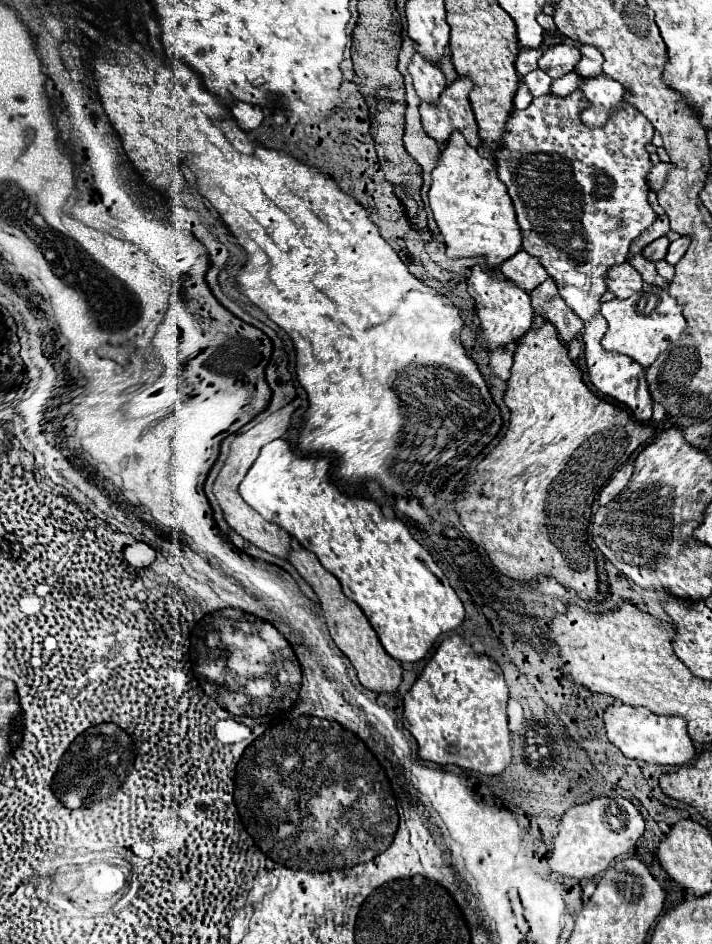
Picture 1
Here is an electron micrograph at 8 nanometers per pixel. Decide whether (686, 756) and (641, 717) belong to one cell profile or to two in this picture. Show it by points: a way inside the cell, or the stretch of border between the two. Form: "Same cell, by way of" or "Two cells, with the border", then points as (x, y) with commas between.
Same cell, by way of (671, 749)

